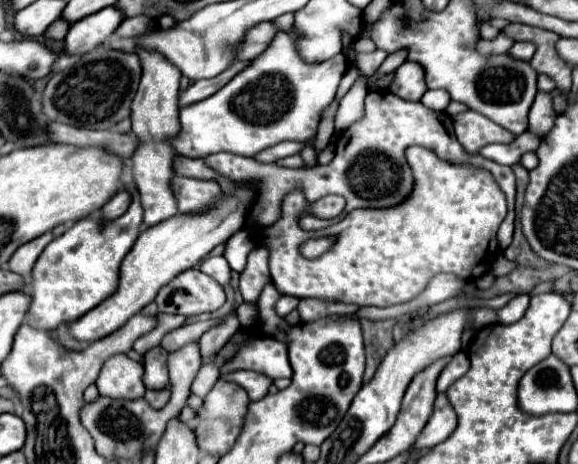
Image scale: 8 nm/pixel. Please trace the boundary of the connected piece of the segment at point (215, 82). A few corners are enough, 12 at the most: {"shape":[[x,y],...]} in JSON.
{"shape":[[248,60],[234,62],[220,76],[198,80],[180,94],[180,106],[200,102],[216,94]]}

